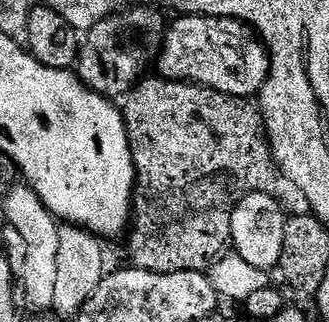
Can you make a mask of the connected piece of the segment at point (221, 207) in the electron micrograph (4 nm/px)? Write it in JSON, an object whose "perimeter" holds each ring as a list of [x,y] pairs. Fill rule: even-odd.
{"perimeter":[[[161,77],[143,78],[142,82],[125,96],[122,115],[126,119],[126,132],[130,138],[130,148],[134,157],[134,168],[138,174],[134,193],[135,213],[132,217],[130,235],[130,260],[135,267],[152,273],[180,273],[181,271],[209,272],[219,259],[228,251],[228,241],[232,237],[232,215],[236,205],[244,197],[256,194],[257,191],[269,192],[276,176],[274,150],[270,147],[270,138],[266,135],[266,120],[262,118],[261,110],[254,107],[249,98],[240,95],[225,95],[216,89],[201,87],[195,83],[179,83],[177,79]]]}

